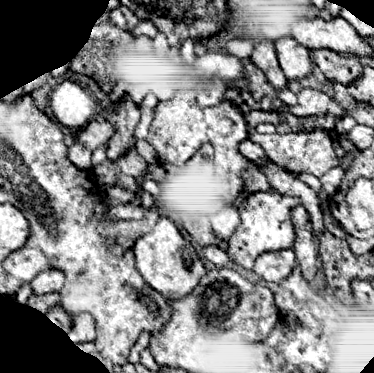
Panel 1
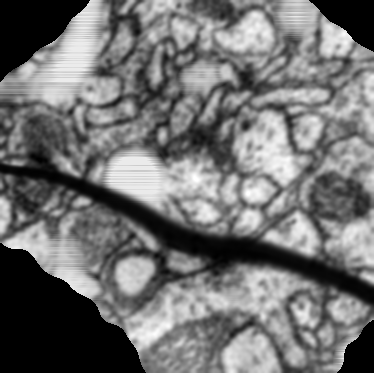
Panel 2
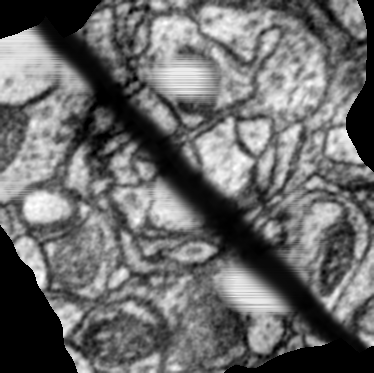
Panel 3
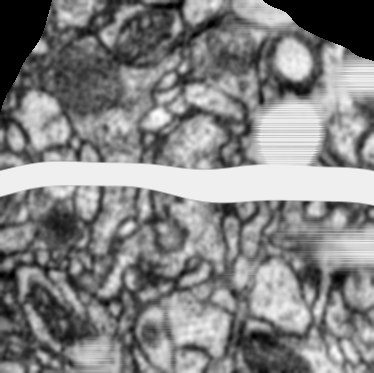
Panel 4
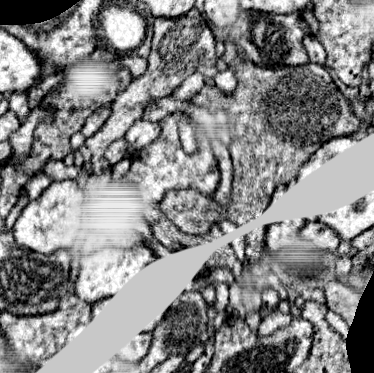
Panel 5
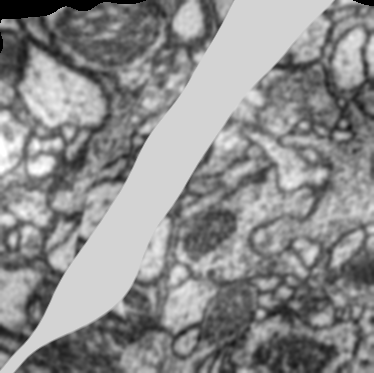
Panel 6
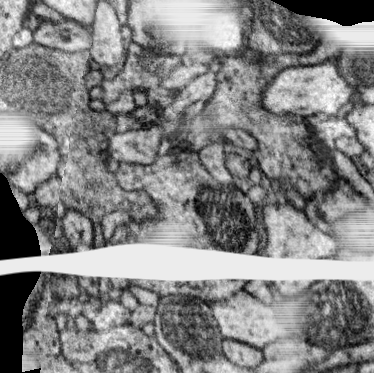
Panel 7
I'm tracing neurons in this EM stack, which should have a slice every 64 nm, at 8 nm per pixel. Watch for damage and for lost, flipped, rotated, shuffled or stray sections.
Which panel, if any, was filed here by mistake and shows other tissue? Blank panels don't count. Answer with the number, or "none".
none

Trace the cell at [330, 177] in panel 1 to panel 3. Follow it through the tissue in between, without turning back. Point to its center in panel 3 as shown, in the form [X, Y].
[273, 236]

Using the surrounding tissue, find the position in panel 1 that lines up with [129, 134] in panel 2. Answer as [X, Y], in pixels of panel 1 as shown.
[259, 96]

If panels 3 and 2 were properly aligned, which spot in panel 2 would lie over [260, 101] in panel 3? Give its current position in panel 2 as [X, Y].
[348, 132]

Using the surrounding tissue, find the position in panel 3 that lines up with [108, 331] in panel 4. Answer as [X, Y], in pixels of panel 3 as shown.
[294, 208]

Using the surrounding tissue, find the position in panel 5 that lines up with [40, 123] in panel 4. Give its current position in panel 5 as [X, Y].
[359, 208]

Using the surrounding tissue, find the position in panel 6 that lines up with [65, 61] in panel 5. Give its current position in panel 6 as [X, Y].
[123, 97]

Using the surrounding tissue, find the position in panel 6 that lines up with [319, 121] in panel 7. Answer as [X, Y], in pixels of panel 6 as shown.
[68, 139]

